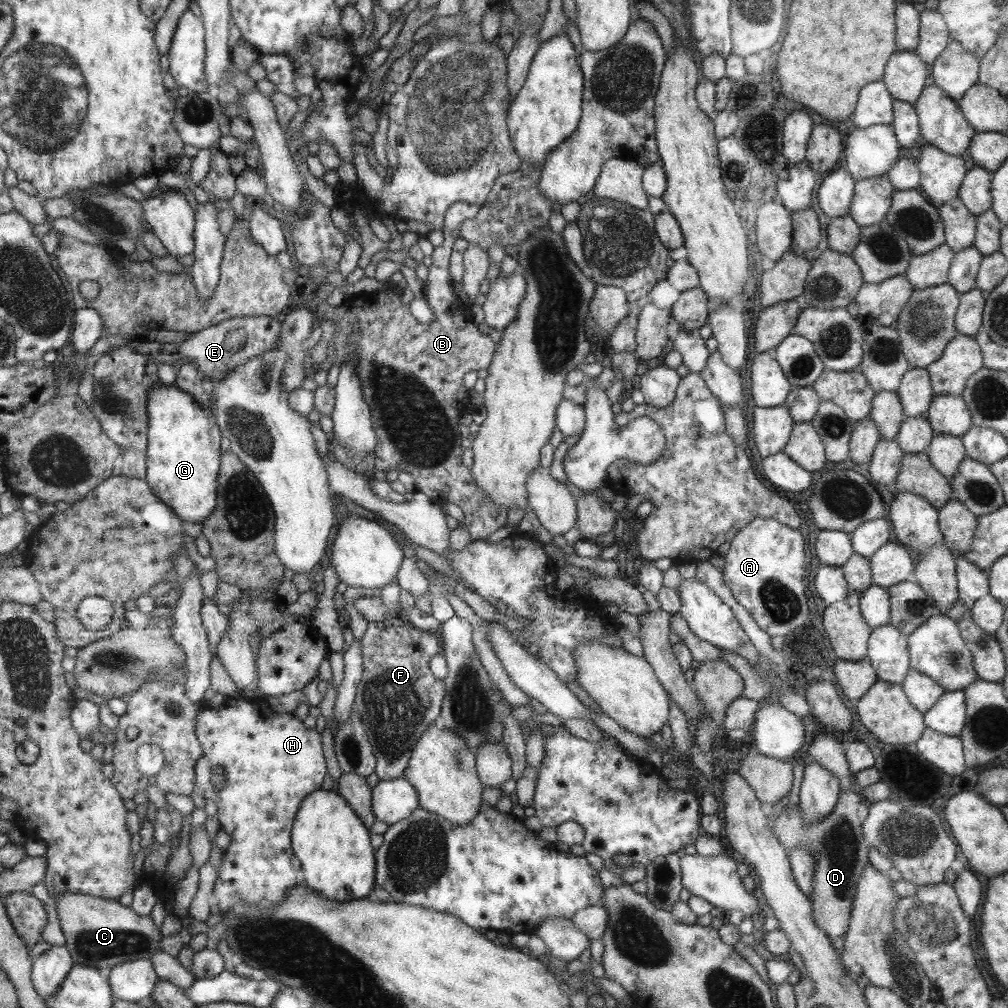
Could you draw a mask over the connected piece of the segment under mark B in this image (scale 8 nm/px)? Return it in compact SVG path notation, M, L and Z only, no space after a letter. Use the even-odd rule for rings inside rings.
M456 202L451 204L451 207L446 212L446 222L443 222L443 234L444 240L440 246L434 247L433 255L432 255L432 265L429 266L429 275L426 280L427 287L424 290L424 297L429 307L432 310L432 318L429 323L424 323L424 320L417 320L412 314L412 301L414 300L414 295L412 291L407 287L401 288L395 285L392 285L391 288L382 287L380 290L376 292L370 293L361 293L355 294L354 296L346 297L343 302L339 305L332 306L328 305L328 303L317 303L316 306L316 316L319 317L321 322L323 320L332 320L335 326L335 333L333 339L329 342L328 345L328 356L324 363L313 363L313 367L320 370L329 370L334 362L332 359L332 355L336 354L336 360L343 365L345 361L345 354L347 353L347 338L349 334L358 333L361 337L359 338L359 348L358 348L358 356L359 359L357 361L356 372L359 376L359 379L364 382L362 386L363 395L368 396L368 404L371 405L371 415L374 417L374 426L375 426L375 434L378 438L378 446L374 451L376 455L375 460L375 470L384 471L386 474L389 471L394 470L395 472L407 472L411 474L416 483L416 491L422 492L422 494L426 494L433 504L436 504L438 507L442 507L447 504L455 504L460 507L462 511L464 511L464 521L459 522L459 526L466 527L470 531L470 536L472 541L482 541L483 538L490 536L490 534L494 534L498 528L503 528L506 524L506 520L508 520L508 509L504 508L504 506L498 506L498 504L494 504L480 488L478 488L478 484L475 481L475 478L472 476L472 468L468 468L468 464L464 464L464 444L461 444L463 437L460 432L460 417L464 416L464 413L467 412L470 406L473 406L472 403L472 392L468 389L468 384L464 384L464 376L468 376L468 372L472 372L472 370L479 371L483 368L488 368L491 366L491 360L495 356L495 350L498 344L494 343L494 340L490 337L490 335L480 334L478 330L478 326L480 324L476 324L476 316L472 314L471 306L470 308L465 306L465 302L460 300L459 293L456 292L456 281L452 278L450 266L452 260L452 253L456 252L456 238L459 238L458 232L460 232L460 224L464 222L466 219L474 218L479 213L481 207L474 204L468 204L465 202Z

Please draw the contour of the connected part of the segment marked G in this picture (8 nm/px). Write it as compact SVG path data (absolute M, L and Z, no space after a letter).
M156 383L151 388L148 400L150 418L149 443L147 446L146 467L147 484L151 486L156 497L166 502L181 520L201 523L211 515L218 506L220 465L220 430L212 416L210 408L205 408L191 395L174 385Z

